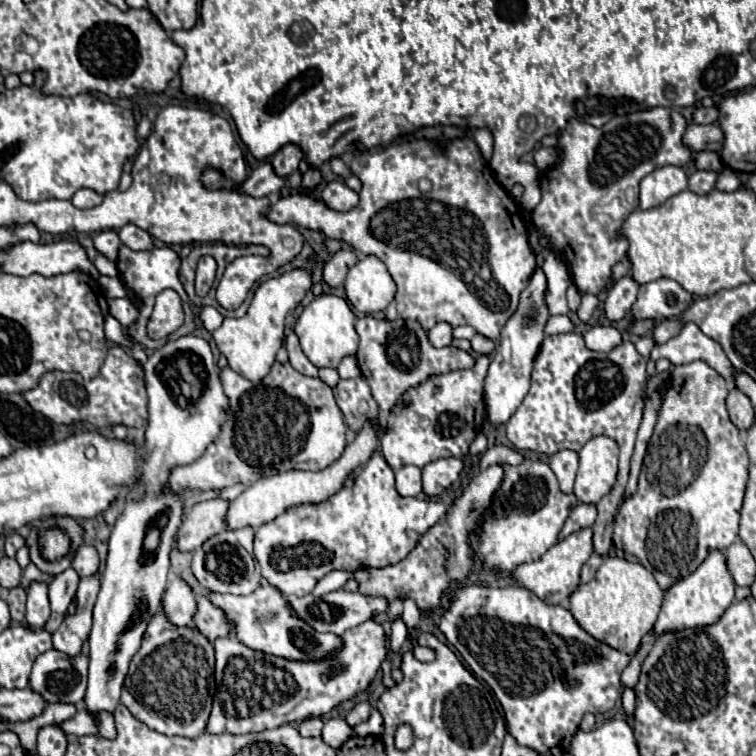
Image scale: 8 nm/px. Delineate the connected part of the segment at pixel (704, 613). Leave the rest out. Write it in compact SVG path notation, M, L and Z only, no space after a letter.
M711 550L703 564L691 576L679 580L671 590L665 592L665 602L655 624L655 634L659 636L659 632L669 632L671 628L695 628L715 624L715 620L719 620L719 616L723 616L723 612L733 602L733 592L735 582L727 568L727 558L723 550Z

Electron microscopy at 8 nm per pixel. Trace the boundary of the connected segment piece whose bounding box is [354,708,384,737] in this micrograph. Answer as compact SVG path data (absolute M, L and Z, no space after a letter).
M373 708L368 720L354 728L354 734L360 737L366 737L369 735L381 735L383 730L383 718L380 712L376 708Z

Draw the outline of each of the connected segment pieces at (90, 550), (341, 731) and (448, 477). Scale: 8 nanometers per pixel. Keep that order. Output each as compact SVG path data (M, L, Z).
M81 544L71 560L71 566L77 570L77 574L83 578L83 576L91 576L93 572L99 570L99 556L97 556L97 550L93 546L87 546L87 544Z
M331 718L325 722L321 738L331 748L339 748L339 744L343 744L343 740L347 740L351 734L353 734L353 730L349 728L349 724L343 718Z
M443 458L427 464L423 468L423 492L427 496L443 494L461 474L463 460L461 458Z

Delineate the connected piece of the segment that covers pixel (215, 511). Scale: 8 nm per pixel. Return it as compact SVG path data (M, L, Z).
M213 498L205 502L197 502L187 514L177 532L175 546L183 552L197 550L205 540L219 534L225 528L225 514L229 508L229 500Z

